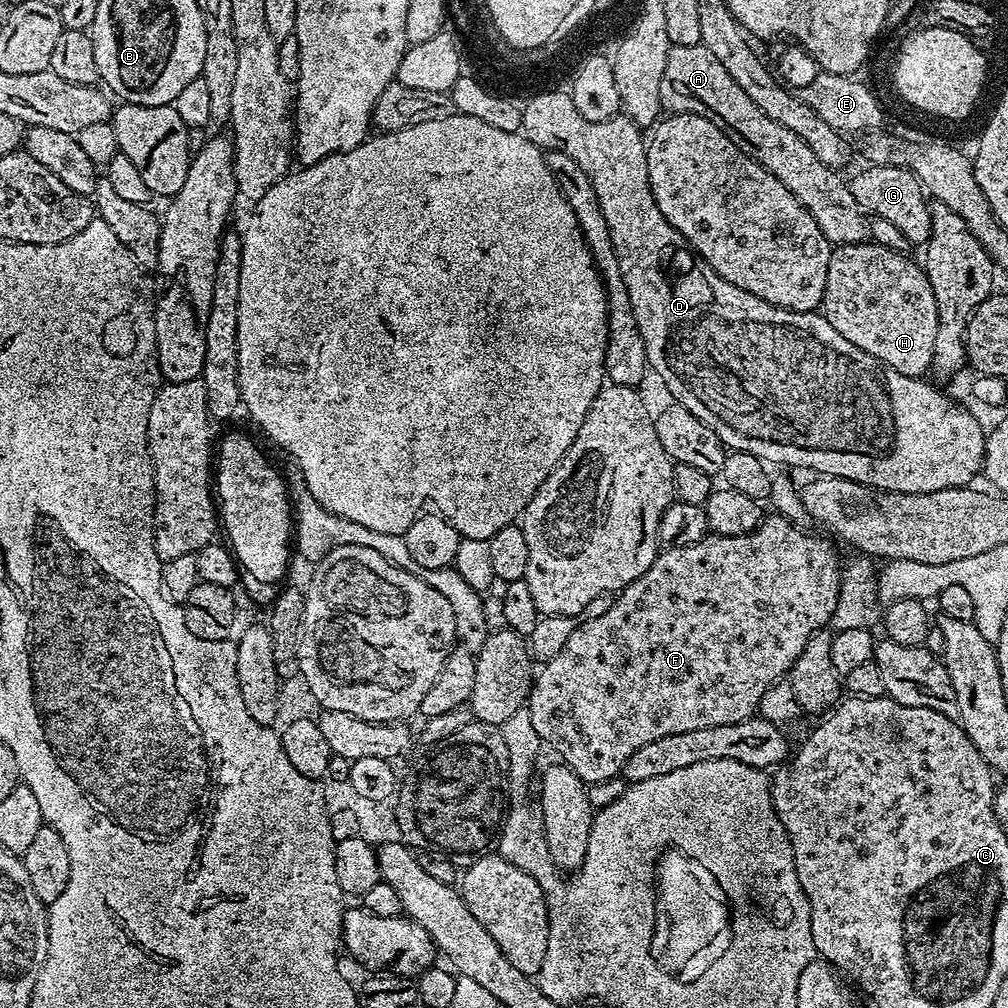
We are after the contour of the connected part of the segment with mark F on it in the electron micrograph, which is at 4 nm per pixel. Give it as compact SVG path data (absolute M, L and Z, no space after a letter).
M768 514L761 519L758 527L746 534L709 534L690 546L665 547L654 558L650 570L646 570L642 578L626 585L605 612L584 618L589 620L581 619L581 624L565 638L564 645L549 658L548 665L541 672L539 669L535 673L532 691L528 693L526 701L530 710L530 722L534 722L535 739L545 740L560 755L557 757L572 768L574 774L578 774L578 778L587 786L617 779L623 773L626 758L630 758L634 750L642 750L642 746L654 742L654 738L666 738L670 734L682 734L686 730L703 730L706 726L730 726L734 722L751 720L757 715L762 694L766 694L772 684L787 677L798 654L802 654L806 647L806 642L810 642L817 630L828 628L832 623L840 594L842 560L836 557L837 545L831 539L828 540L811 536L808 530L799 524L791 524L786 518Z

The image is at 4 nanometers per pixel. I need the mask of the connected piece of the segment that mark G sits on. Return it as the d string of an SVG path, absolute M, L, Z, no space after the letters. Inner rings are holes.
M886 164L864 166L864 169L862 169L856 177L851 177L850 183L858 206L863 208L865 213L877 216L878 218L886 218L890 222L894 222L894 227L902 230L902 234L907 238L909 245L927 245L928 239L932 236L932 209L930 207L930 200L925 193L924 186L921 184L920 179L909 169L890 168Z

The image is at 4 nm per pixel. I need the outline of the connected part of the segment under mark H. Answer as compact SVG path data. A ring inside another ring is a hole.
M875 242L862 244L838 244L830 254L826 270L826 290L822 315L846 338L854 342L858 350L866 350L878 358L888 368L898 374L923 377L924 371L934 364L934 338L938 338L938 306L934 302L934 290L930 290L928 275L919 263L911 260L911 255L895 252Z

